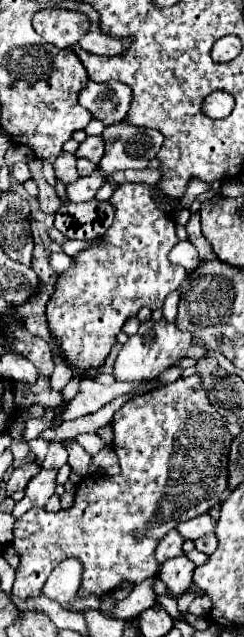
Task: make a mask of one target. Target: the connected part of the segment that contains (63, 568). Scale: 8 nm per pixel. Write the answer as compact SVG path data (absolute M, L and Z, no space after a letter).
M69 557L69 559L61 561L51 571L49 579L45 581L45 585L41 589L41 595L57 601L67 611L99 609L99 597L97 595L89 595L89 597L79 595L81 575L83 575L83 567L81 567L79 559Z

